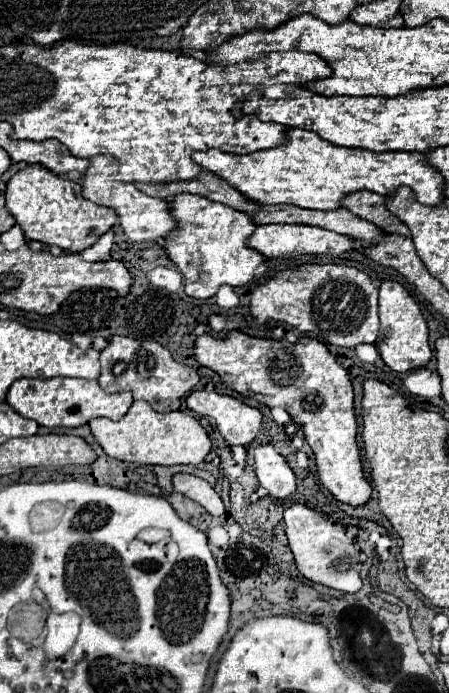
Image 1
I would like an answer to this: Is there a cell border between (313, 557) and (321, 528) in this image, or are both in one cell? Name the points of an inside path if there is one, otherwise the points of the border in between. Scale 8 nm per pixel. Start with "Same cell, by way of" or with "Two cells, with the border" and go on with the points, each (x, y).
Same cell, by way of (327, 531)

